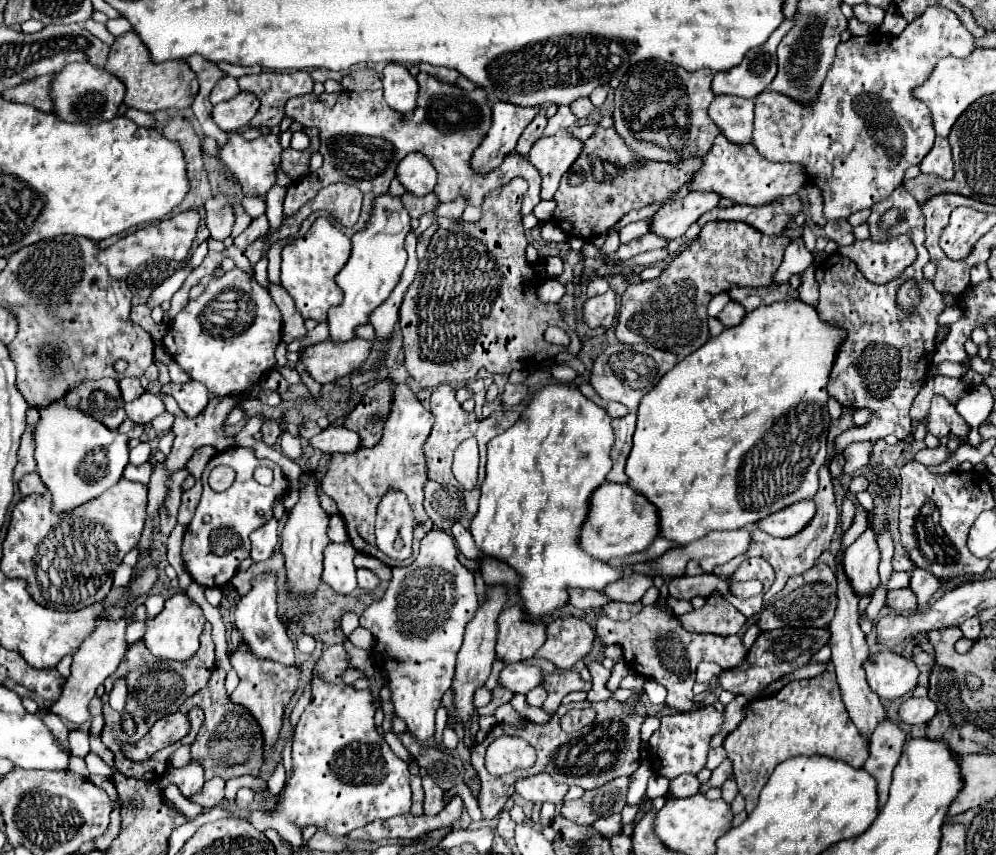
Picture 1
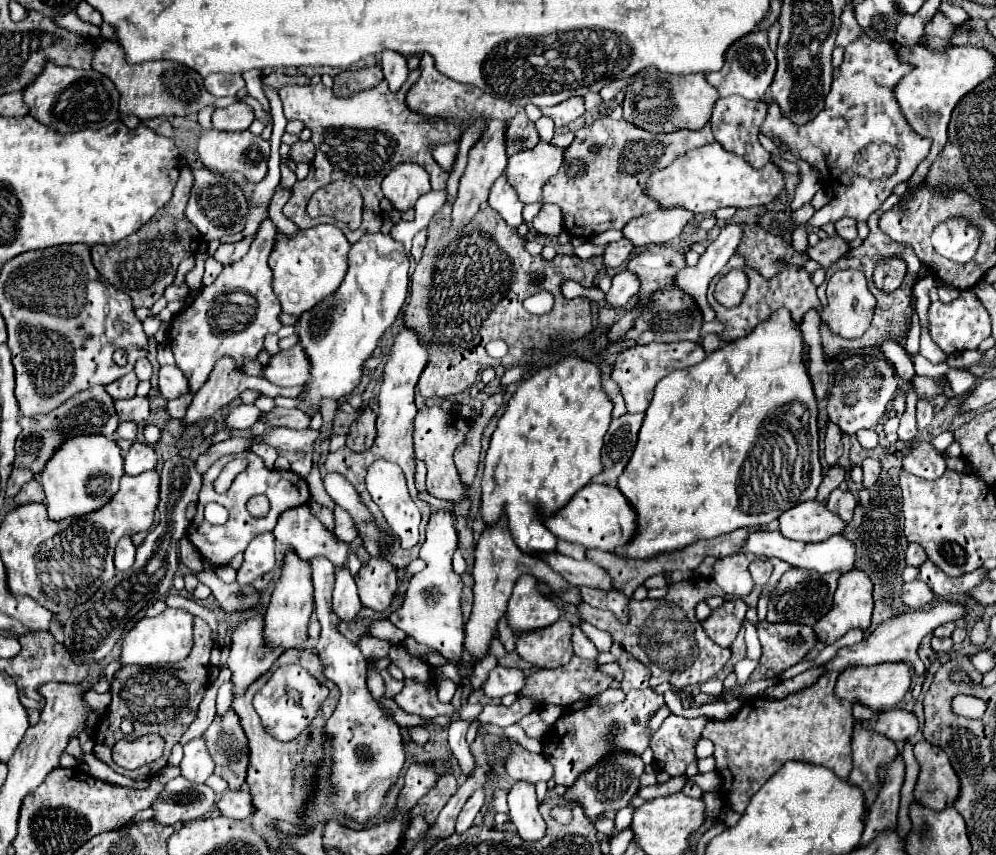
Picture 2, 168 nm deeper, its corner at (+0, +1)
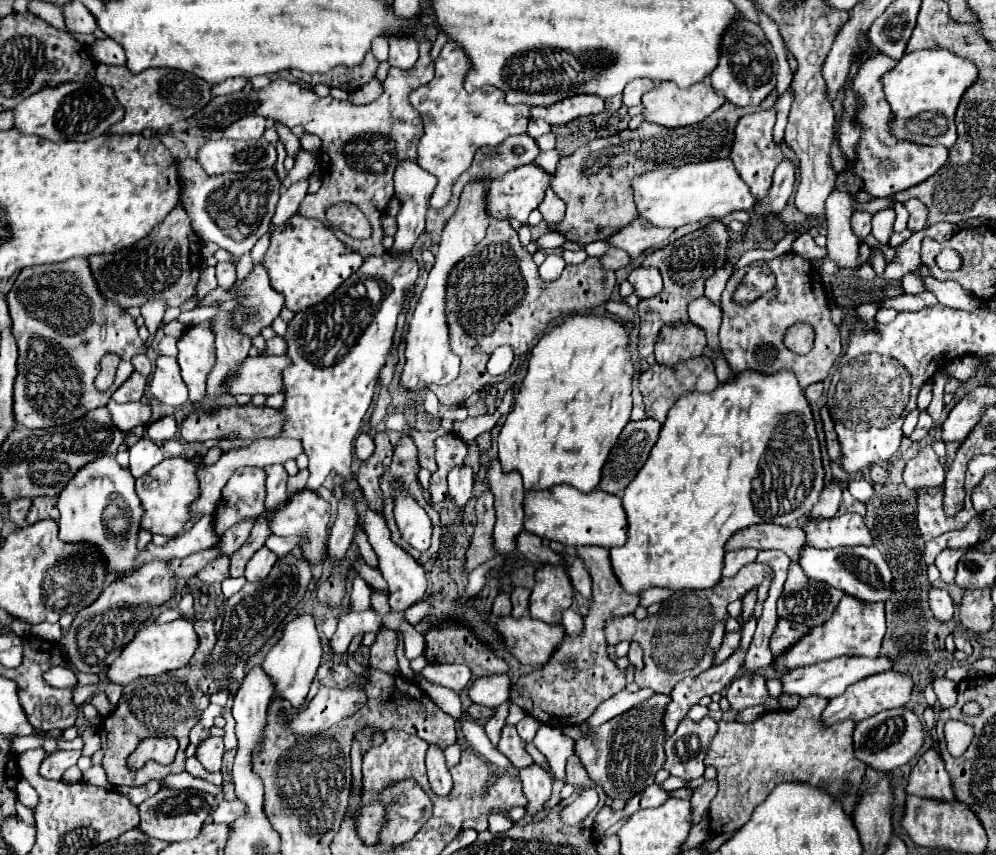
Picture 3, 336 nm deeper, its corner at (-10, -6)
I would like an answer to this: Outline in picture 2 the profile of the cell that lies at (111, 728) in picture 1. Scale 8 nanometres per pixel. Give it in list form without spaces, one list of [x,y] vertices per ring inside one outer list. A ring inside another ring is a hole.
[[[195,616],[195,620],[193,620],[195,646],[185,660],[181,660],[177,664],[165,664],[165,666],[121,666],[113,674],[113,682],[111,682],[113,700],[109,704],[103,724],[99,724],[101,728],[107,726],[107,730],[99,732],[99,736],[95,738],[95,746],[93,746],[93,756],[97,760],[105,762],[109,768],[113,768],[115,772],[125,774],[129,778],[153,778],[167,766],[167,756],[169,756],[171,748],[179,742],[183,732],[197,718],[197,706],[203,698],[205,688],[209,686],[209,656],[211,656],[211,648],[213,648],[211,640],[209,640],[209,632],[211,632],[211,628],[207,626],[207,622],[199,616]],[[125,718],[129,718],[133,722],[135,738],[157,732],[165,740],[163,756],[149,766],[137,768],[135,772],[121,770],[119,766],[111,766],[111,748],[117,740],[121,740],[121,734],[123,734],[121,722]]]

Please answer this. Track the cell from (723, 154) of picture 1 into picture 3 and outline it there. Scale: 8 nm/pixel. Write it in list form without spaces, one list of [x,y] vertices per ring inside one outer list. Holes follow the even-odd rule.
[[[711,159],[683,167],[665,167],[649,171],[633,181],[637,211],[657,227],[683,227],[687,223],[721,221],[733,211],[751,211],[757,199],[749,193],[747,183],[739,177],[733,161]]]

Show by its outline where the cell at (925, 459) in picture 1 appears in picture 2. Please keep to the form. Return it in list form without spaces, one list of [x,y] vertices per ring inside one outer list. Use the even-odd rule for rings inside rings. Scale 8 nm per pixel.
[[[921,442],[917,448],[913,448],[905,456],[903,470],[919,478],[925,478],[925,480],[935,480],[943,476],[947,466],[945,466],[945,460],[939,456],[939,452],[929,442]]]

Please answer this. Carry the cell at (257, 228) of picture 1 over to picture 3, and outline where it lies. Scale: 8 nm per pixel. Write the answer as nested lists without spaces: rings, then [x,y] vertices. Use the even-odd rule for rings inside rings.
[[[217,263],[217,279],[219,279],[219,287],[223,287],[225,291],[231,289],[231,285],[235,283],[237,275],[235,275],[235,265],[233,263]]]

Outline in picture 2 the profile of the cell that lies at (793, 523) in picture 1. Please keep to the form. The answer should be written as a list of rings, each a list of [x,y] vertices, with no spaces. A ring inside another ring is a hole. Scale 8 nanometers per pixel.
[[[817,500],[801,502],[779,518],[781,534],[799,542],[823,542],[833,534],[843,534],[847,524]]]

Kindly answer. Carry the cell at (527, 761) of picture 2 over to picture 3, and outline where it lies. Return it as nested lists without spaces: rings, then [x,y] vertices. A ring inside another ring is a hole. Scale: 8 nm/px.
[[[505,725],[501,731],[501,741],[499,741],[499,753],[503,753],[515,767],[523,769],[533,765],[533,757],[525,751],[525,741],[517,735],[513,725]]]

